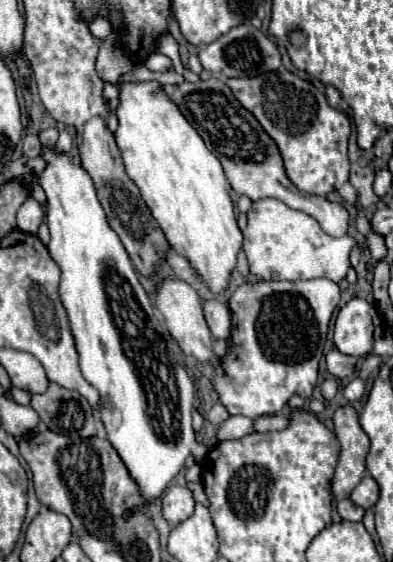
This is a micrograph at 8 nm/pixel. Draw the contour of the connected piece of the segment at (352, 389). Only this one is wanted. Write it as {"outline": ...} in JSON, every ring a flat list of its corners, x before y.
{"outline":[[354,378,354,380,350,380,350,384,344,388,344,398,346,398,348,402,354,402,354,400,358,400,358,398,364,394,364,390,366,390,366,382,360,380,360,378]]}

